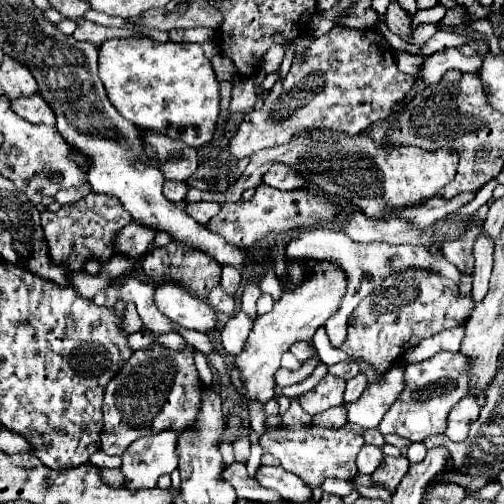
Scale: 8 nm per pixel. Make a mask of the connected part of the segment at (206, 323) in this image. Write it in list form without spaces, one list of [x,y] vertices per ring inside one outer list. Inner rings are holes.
[[[171,281],[155,285],[153,301],[165,317],[179,323],[181,327],[205,333],[217,325],[217,313],[207,303],[189,295],[187,289]]]

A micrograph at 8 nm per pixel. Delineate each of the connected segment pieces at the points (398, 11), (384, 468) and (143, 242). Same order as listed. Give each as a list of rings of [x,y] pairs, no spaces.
[[[389,1],[387,13],[385,13],[385,23],[387,23],[387,27],[393,33],[397,33],[397,35],[409,35],[411,17],[407,15],[405,9],[401,9],[401,5],[397,1]]]
[[[383,455],[381,465],[375,469],[373,479],[383,485],[389,493],[395,493],[395,487],[399,485],[399,481],[403,479],[403,475],[409,469],[409,459],[399,455],[399,457],[391,457],[391,455]]]
[[[131,221],[117,235],[115,253],[123,253],[133,259],[141,259],[151,249],[155,235],[157,233],[151,233],[151,229],[143,229],[143,225],[135,225],[135,221]]]

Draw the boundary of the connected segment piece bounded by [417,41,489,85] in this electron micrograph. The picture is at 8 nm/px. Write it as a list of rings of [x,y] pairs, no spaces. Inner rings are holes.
[[[471,41],[471,43],[461,45],[461,47],[437,51],[425,59],[417,79],[423,85],[435,85],[451,69],[475,73],[479,69],[479,63],[483,61],[483,55],[487,53],[487,49],[489,49],[487,41]]]

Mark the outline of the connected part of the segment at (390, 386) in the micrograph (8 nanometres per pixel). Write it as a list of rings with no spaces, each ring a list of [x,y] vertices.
[[[393,365],[381,383],[369,385],[355,403],[345,403],[347,421],[359,423],[365,429],[375,429],[385,411],[403,391],[403,367]]]

